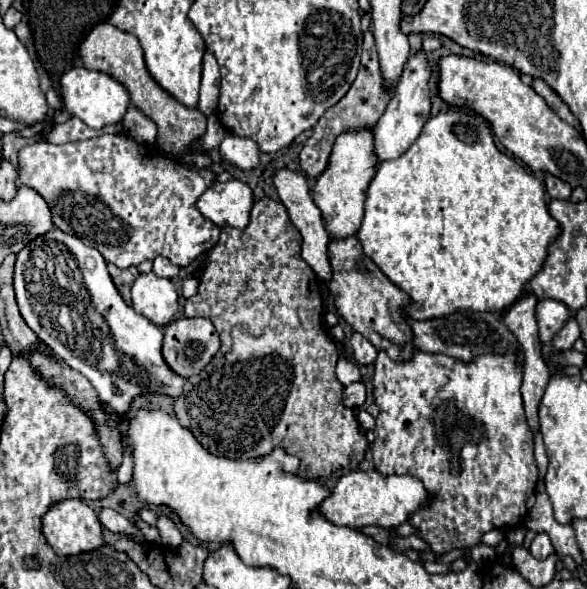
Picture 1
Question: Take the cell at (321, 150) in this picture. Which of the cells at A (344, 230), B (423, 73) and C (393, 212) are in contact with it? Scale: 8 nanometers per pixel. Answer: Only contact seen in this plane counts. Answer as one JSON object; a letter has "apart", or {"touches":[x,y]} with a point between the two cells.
{"A":{"touches":[334,143]},"B":{"touches":[383,112]},"C":"apart"}

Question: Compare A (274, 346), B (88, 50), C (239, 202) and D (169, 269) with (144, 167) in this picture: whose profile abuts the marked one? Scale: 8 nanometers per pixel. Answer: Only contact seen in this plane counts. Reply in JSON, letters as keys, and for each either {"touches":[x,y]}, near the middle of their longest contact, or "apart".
{"A":{"touches":[217,240]},"B":{"touches":[171,154]},"C":{"touches":[200,211]},"D":{"touches":[167,259]}}

